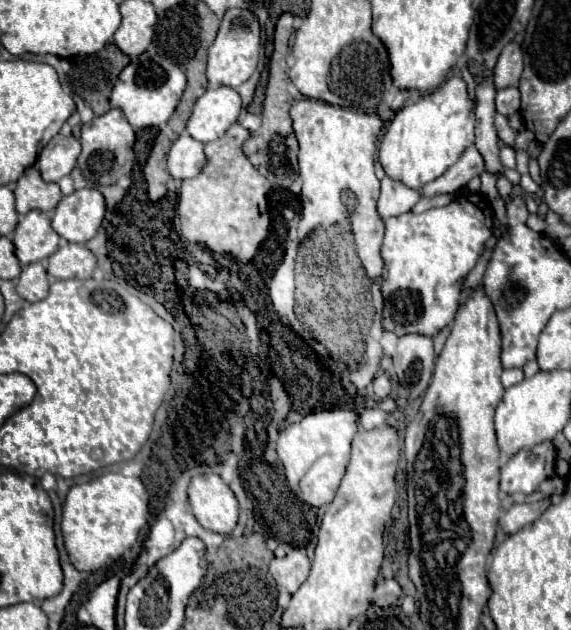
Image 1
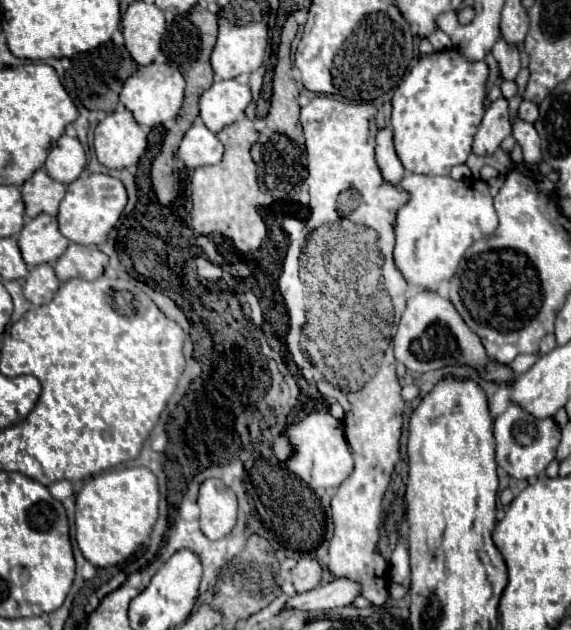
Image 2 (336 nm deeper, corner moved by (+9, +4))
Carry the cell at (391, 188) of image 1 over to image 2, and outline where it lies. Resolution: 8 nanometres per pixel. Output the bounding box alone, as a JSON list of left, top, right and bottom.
[376,128,404,186]

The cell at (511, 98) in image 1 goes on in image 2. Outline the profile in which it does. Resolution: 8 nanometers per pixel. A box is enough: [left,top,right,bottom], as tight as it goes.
[492,38,520,80]

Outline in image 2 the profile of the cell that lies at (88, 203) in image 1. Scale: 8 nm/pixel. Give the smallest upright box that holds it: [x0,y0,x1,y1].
[58,174,126,246]

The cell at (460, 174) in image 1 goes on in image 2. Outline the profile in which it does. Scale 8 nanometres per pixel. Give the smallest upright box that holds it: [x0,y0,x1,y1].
[472,98,512,156]

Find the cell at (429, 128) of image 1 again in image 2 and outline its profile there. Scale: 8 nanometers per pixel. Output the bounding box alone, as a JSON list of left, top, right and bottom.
[392,50,488,176]

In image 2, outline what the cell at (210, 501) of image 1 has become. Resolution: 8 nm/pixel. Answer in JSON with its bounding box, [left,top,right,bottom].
[198,478,236,540]

